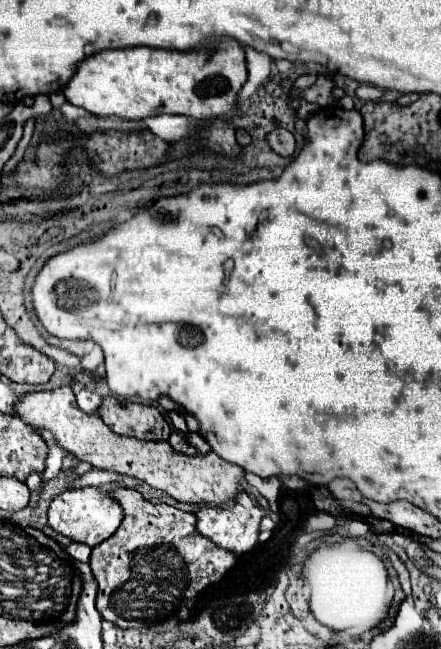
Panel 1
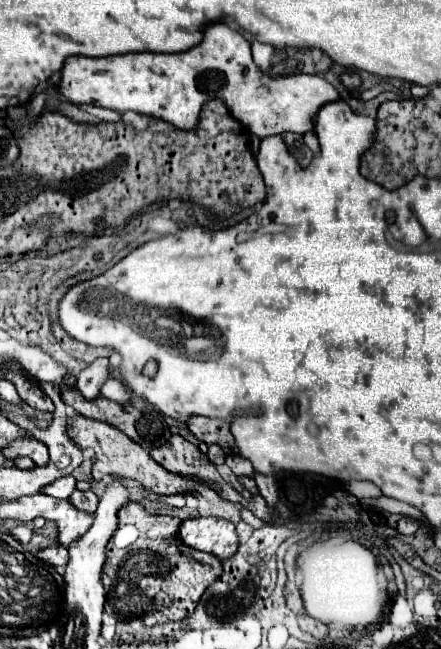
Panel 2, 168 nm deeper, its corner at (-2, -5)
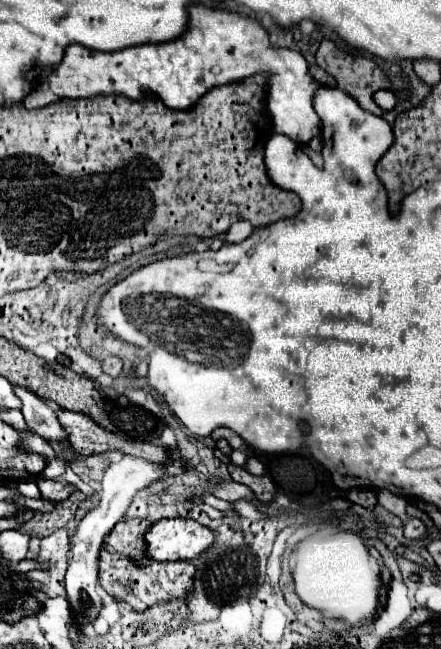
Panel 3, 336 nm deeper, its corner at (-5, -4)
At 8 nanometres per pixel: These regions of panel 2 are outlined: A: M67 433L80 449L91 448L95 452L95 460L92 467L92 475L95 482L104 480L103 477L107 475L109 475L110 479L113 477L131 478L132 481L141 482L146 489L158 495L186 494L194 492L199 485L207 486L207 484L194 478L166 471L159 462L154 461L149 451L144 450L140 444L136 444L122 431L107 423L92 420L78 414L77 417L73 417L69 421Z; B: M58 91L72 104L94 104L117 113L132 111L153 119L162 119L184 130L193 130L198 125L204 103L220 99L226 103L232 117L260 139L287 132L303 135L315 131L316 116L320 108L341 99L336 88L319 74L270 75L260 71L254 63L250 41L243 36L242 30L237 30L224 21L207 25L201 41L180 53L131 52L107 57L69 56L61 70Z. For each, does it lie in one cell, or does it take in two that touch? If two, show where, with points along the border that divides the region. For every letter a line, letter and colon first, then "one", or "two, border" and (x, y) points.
A: one
B: one

